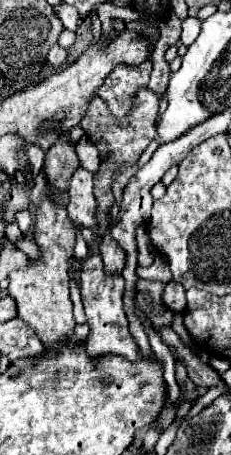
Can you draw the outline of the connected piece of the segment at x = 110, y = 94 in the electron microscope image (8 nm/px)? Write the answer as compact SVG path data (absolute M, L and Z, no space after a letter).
M151 61L141 63L139 67L127 67L119 65L115 71L105 79L103 87L99 89L99 97L105 99L107 107L111 107L111 113L121 119L135 107L133 97L139 89L147 87L151 75Z

